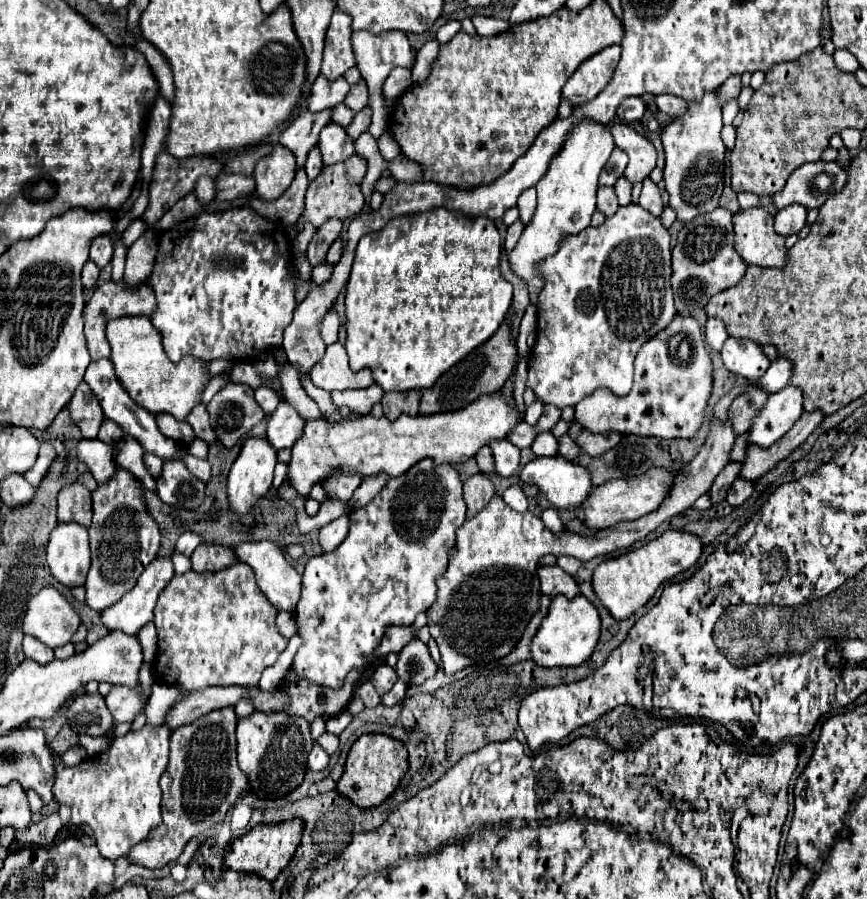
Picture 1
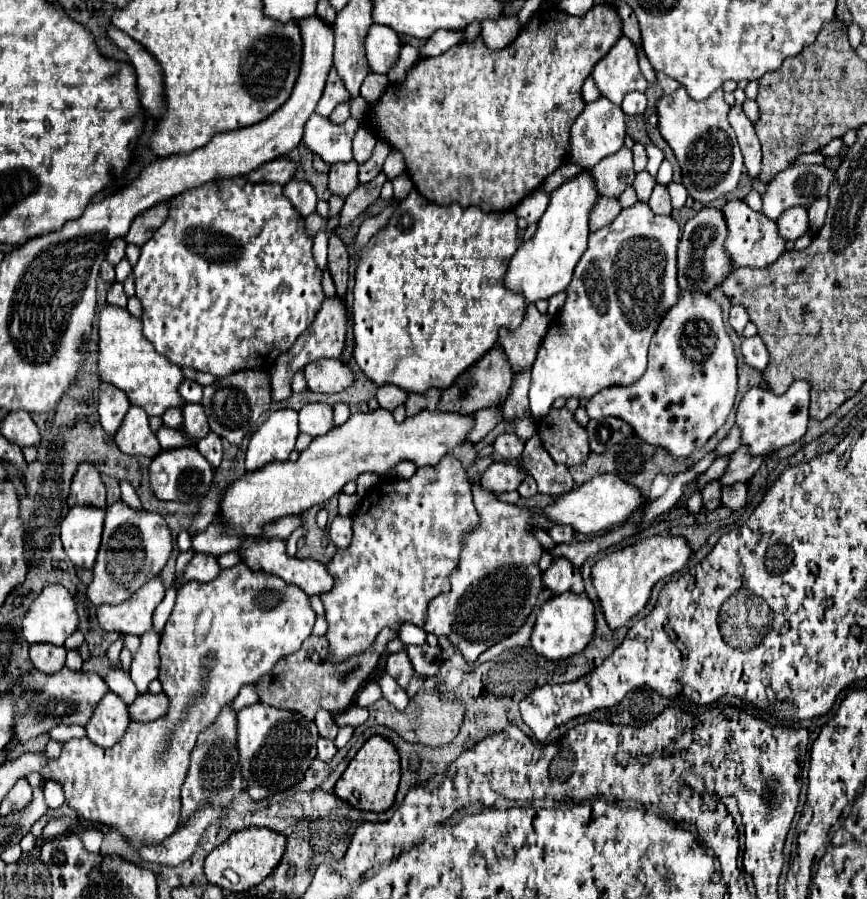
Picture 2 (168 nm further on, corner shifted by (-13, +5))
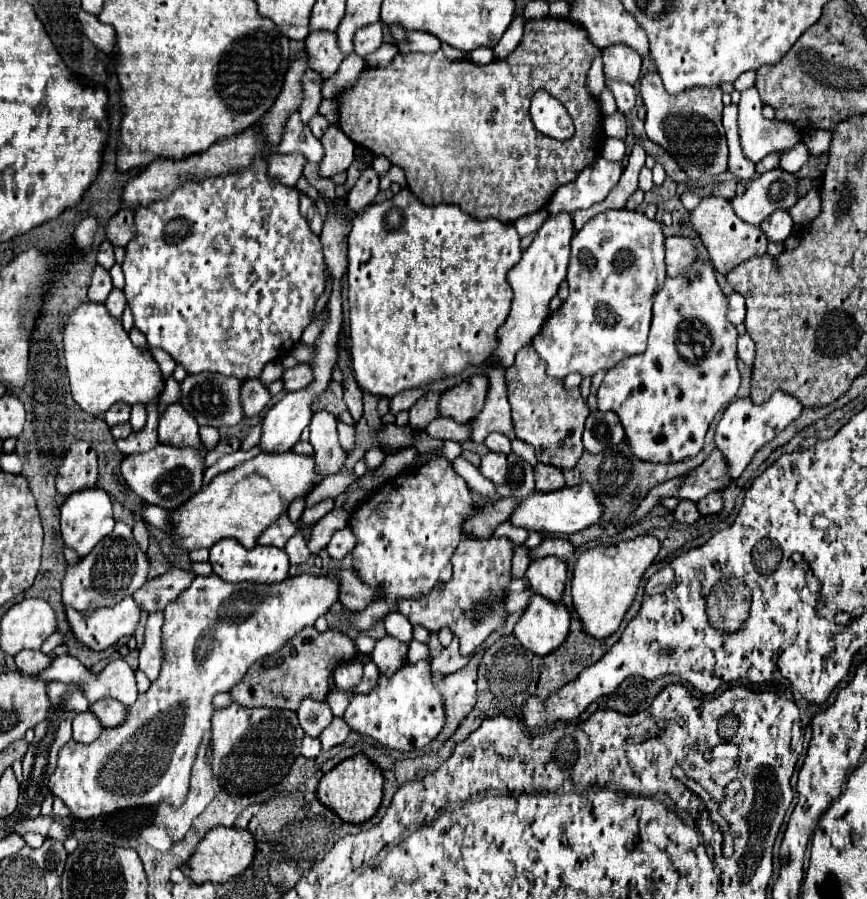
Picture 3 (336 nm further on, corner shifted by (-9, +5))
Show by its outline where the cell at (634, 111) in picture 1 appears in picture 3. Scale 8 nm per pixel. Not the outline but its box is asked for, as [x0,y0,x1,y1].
[608,82,636,114]

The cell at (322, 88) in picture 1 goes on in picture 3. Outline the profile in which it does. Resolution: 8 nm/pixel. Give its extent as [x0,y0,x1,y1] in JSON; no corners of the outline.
[300,70,324,122]

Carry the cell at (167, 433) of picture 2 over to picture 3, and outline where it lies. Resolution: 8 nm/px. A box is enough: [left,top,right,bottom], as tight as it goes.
[130,404,148,432]

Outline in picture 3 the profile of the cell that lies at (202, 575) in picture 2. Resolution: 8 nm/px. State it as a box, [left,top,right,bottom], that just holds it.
[134,566,196,612]

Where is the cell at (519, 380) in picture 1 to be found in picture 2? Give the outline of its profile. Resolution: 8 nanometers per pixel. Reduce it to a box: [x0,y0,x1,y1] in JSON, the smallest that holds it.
[522,434,574,496]

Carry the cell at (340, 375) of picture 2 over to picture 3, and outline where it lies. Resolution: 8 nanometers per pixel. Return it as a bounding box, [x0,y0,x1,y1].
[282,362,314,392]

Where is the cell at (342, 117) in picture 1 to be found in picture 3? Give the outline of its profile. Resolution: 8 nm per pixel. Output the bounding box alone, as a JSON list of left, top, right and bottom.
[308,114,330,138]

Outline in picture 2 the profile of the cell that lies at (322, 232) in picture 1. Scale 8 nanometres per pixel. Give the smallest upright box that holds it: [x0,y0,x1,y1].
[340,172,386,226]

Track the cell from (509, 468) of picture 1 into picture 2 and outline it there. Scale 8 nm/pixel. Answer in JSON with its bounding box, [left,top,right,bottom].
[494,432,524,460]

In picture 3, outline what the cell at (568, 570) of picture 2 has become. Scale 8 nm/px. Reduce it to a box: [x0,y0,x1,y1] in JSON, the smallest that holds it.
[526,556,568,602]

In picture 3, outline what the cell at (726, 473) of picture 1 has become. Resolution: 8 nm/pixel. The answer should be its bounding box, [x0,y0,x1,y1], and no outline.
[674,500,700,524]

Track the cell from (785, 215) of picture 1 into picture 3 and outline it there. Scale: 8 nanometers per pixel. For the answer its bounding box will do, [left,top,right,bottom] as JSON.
[760,210,792,242]

